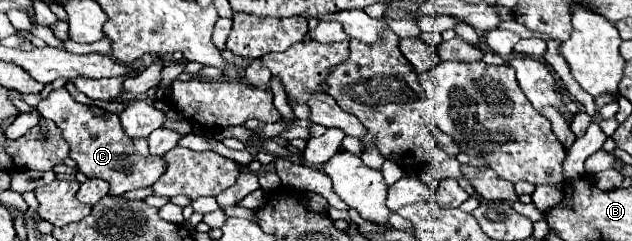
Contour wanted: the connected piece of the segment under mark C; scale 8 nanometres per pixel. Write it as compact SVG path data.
M66 87L54 89L48 97L44 97L38 103L36 109L44 119L50 119L58 125L58 129L62 131L62 139L70 145L70 159L74 159L76 167L86 177L98 177L98 179L108 181L112 195L122 195L132 189L150 187L166 171L164 157L146 155L148 141L128 137L122 129L118 115L114 113L96 115L88 105L76 103L66 91Z

